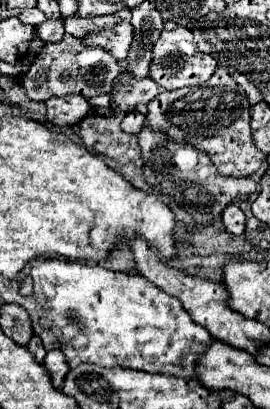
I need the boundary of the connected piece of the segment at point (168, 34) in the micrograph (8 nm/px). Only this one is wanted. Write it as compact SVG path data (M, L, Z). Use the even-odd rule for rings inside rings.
M164 22L160 38L152 46L150 78L156 84L160 84L164 90L178 90L184 86L202 86L214 70L216 70L216 60L198 50L192 32L186 26L176 26L174 22Z

